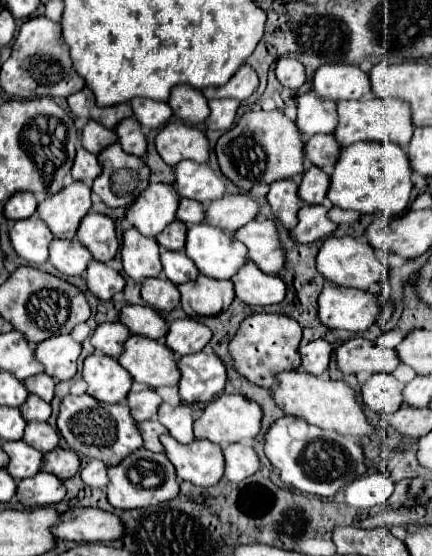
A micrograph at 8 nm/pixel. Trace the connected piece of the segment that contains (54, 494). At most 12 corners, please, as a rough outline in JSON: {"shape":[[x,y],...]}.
{"shape":[[46,471],[18,483],[24,507],[60,503],[64,483]]}

